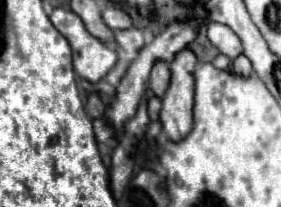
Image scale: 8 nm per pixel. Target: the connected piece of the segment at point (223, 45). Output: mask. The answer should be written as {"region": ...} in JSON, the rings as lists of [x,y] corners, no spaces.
{"region":[[[208,23],[208,39],[220,53],[228,55],[230,59],[236,59],[242,53],[242,43],[238,35],[222,23]]]}

